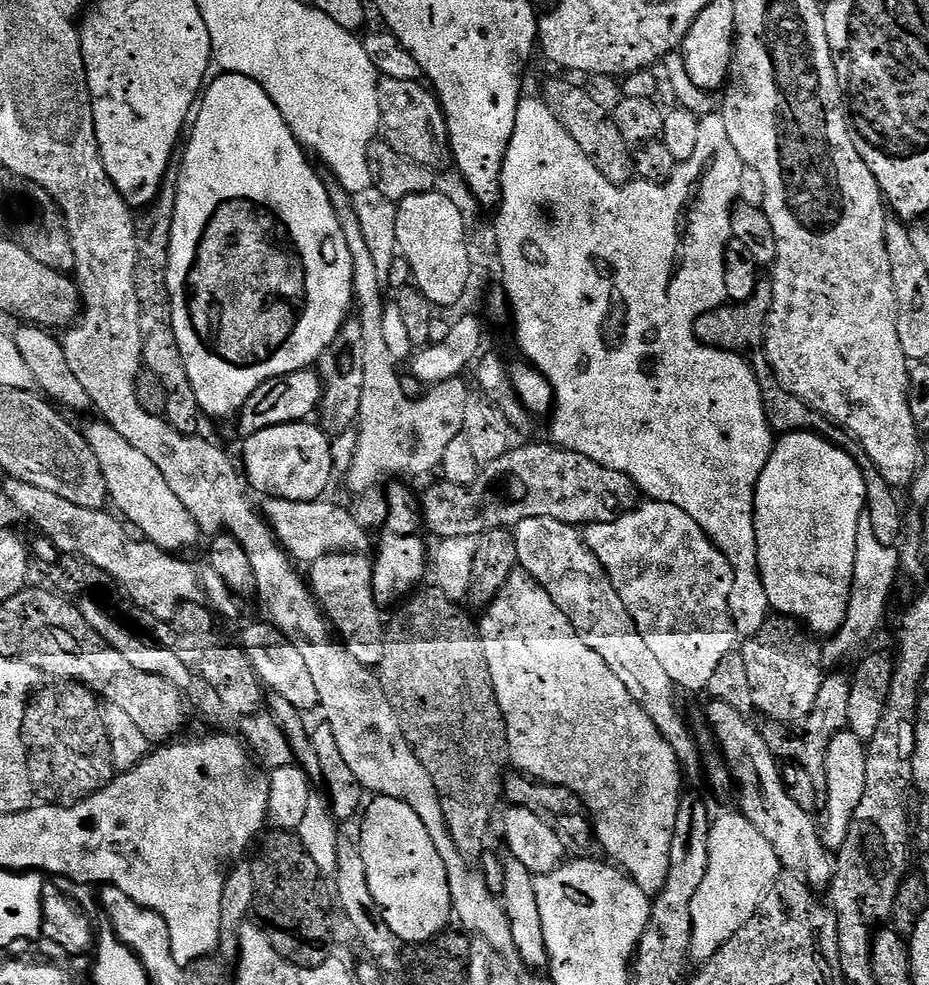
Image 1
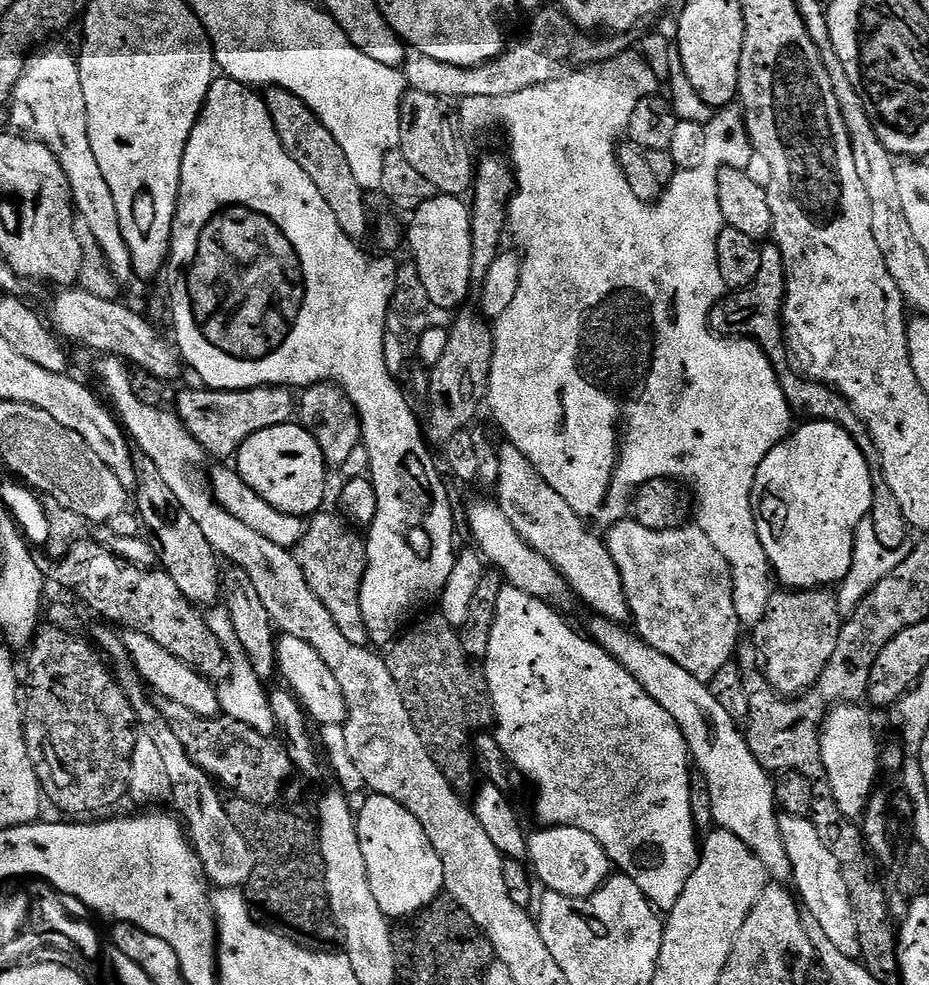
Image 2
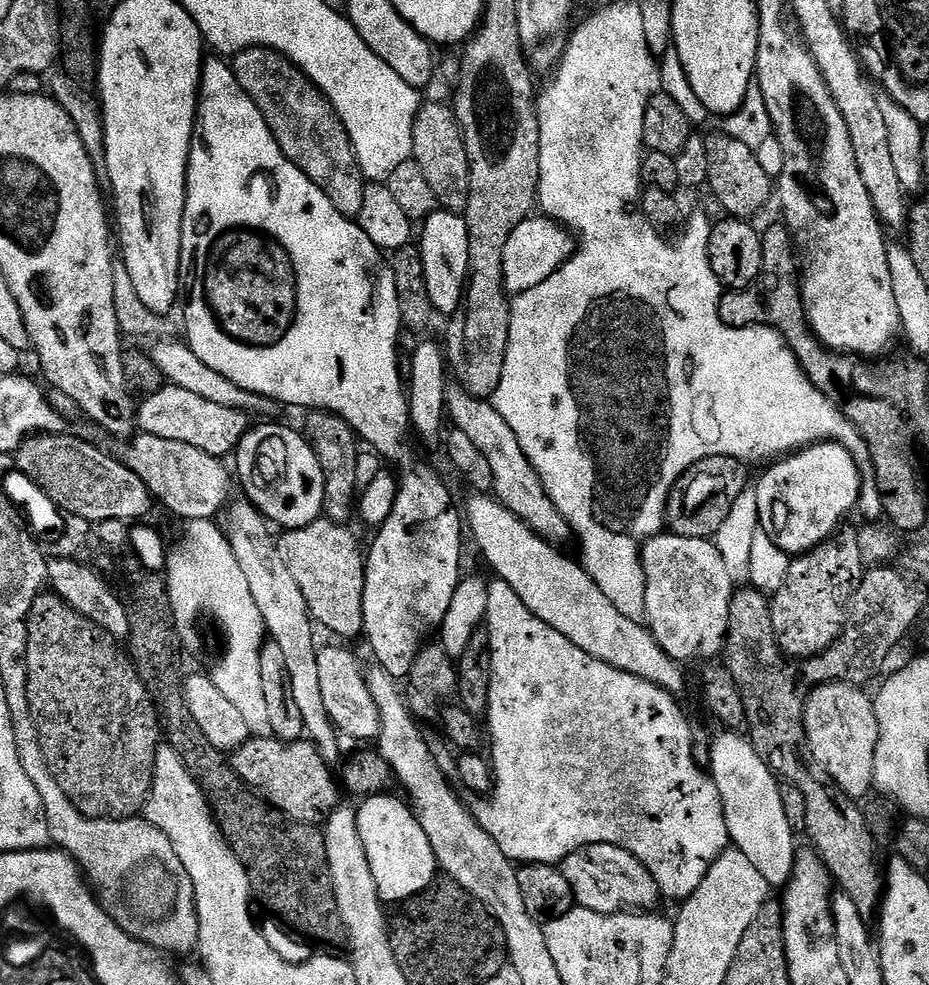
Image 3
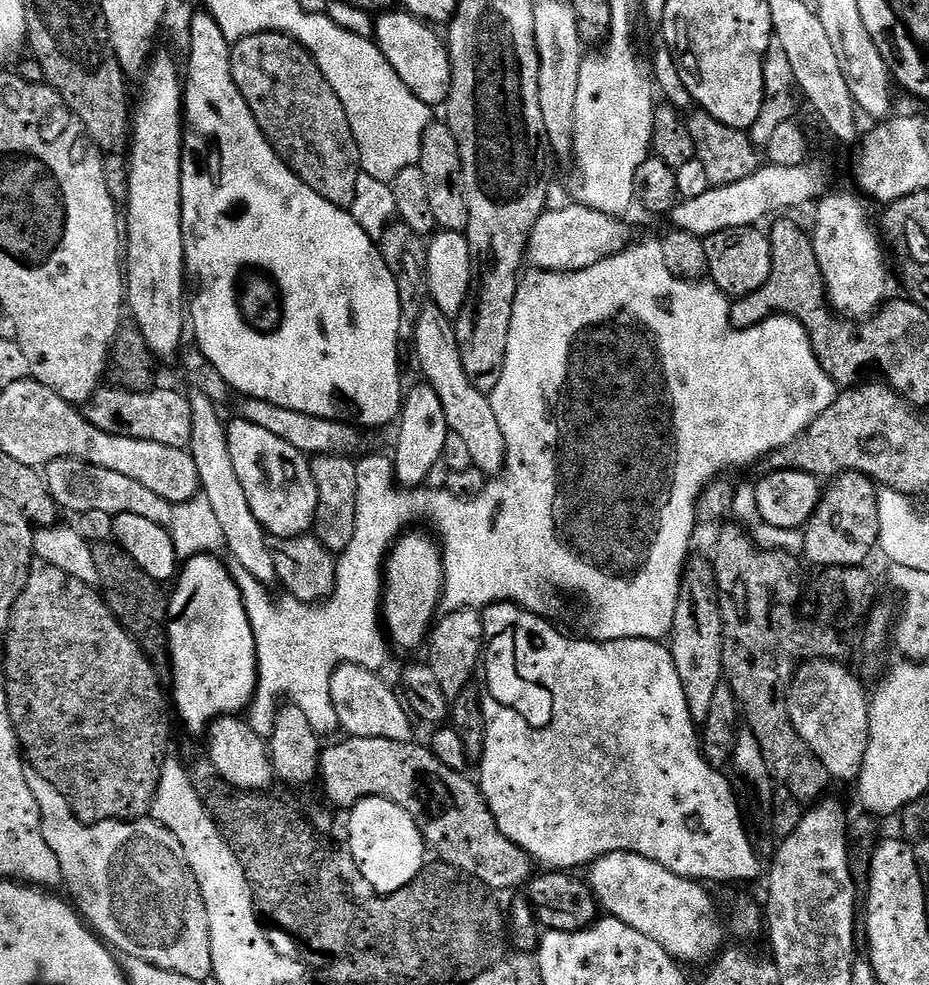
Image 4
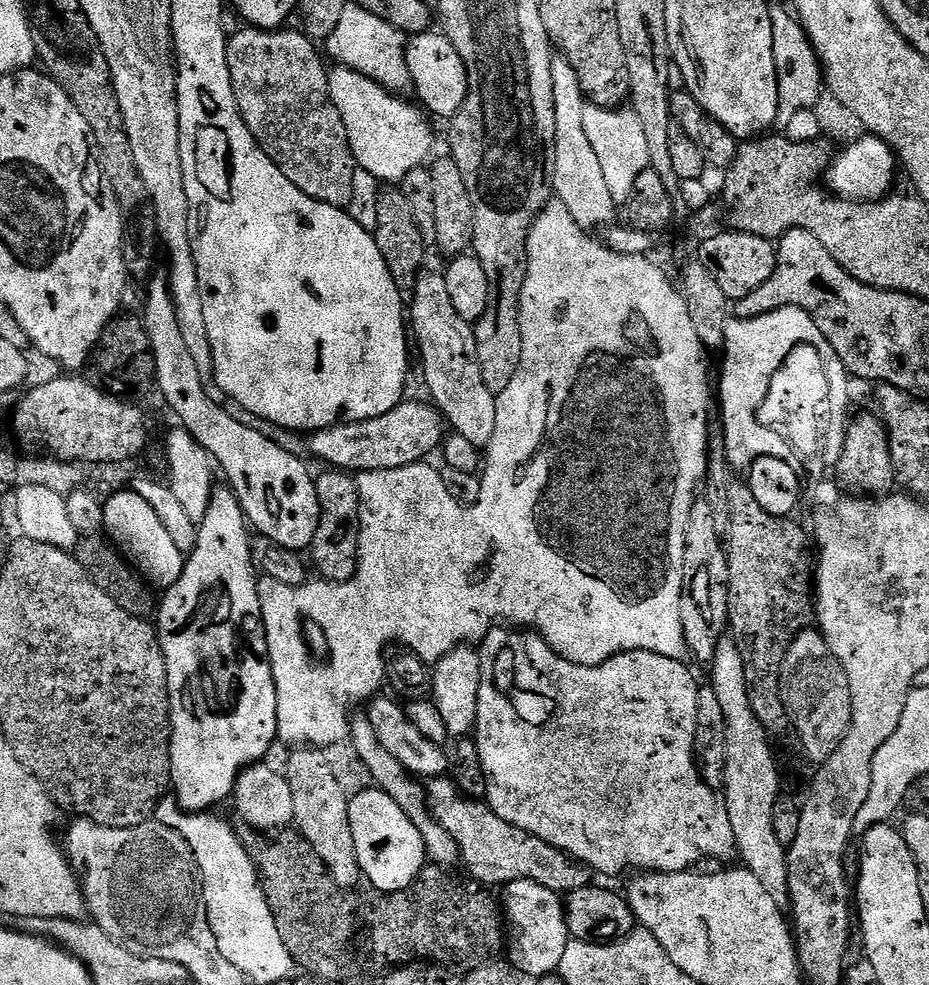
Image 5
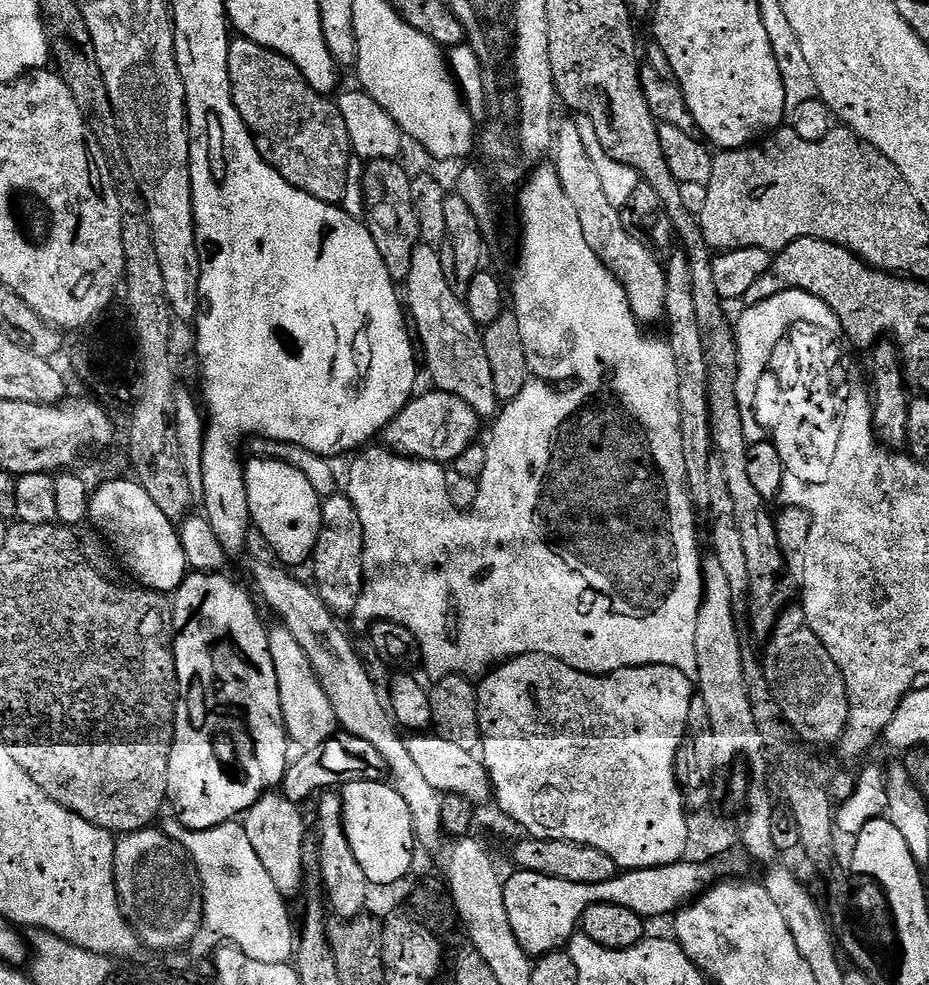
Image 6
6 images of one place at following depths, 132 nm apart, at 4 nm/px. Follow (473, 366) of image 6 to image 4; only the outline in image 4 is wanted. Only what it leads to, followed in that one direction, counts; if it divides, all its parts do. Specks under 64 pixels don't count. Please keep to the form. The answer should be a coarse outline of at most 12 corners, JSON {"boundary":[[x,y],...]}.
{"boundary":[[428,302],[416,360],[449,432],[488,478],[506,462],[491,399],[462,366],[455,323]]}

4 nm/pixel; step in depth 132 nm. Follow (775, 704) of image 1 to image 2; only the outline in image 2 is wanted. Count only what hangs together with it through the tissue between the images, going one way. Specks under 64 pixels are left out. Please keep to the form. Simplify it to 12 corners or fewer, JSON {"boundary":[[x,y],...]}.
{"boundary":[[773,591],[758,668],[785,698],[836,659],[831,591]]}

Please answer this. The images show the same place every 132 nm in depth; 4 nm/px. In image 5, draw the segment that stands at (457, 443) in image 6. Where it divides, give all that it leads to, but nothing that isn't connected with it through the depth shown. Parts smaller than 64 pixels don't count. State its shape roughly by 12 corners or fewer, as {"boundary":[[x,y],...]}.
{"boundary":[[408,398],[378,418],[320,428],[309,453],[349,474],[427,461],[439,407]]}

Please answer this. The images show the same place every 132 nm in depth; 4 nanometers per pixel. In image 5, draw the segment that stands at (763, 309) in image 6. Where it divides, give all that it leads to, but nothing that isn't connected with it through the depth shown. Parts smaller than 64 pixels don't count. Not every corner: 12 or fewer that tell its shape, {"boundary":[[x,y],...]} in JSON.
{"boundary":[[806,310],[729,319],[720,412],[729,465],[782,460],[753,417],[799,344],[826,338]]}

